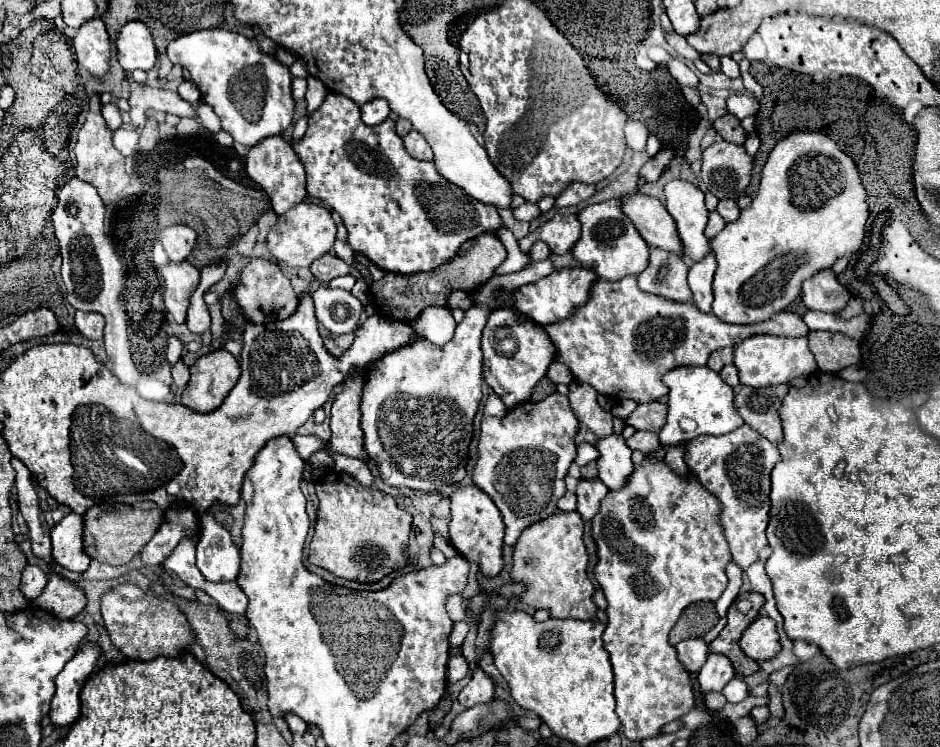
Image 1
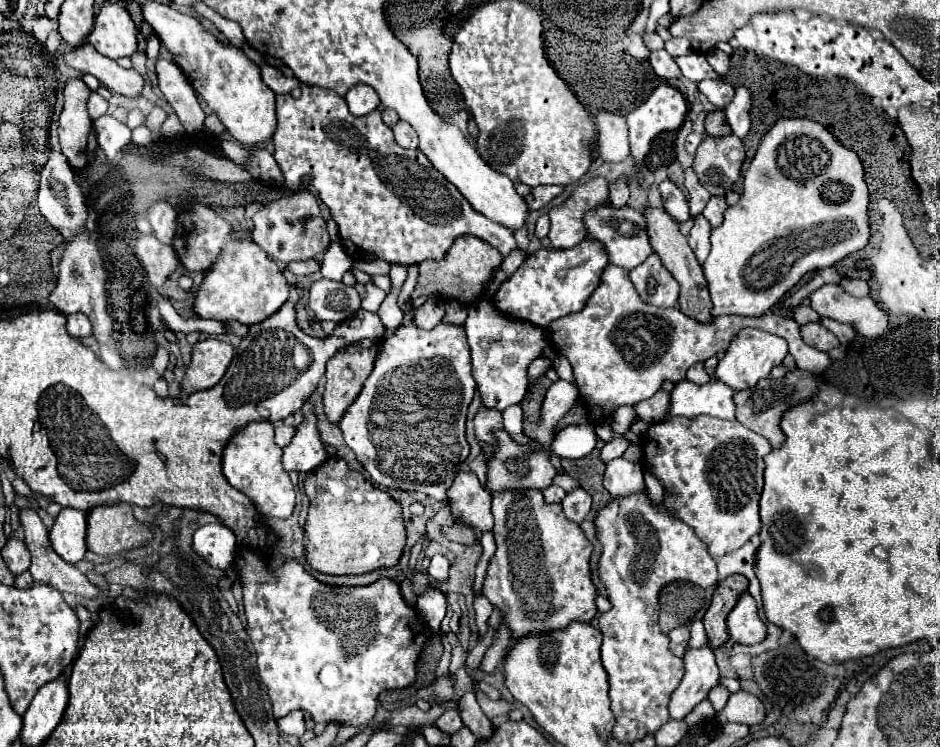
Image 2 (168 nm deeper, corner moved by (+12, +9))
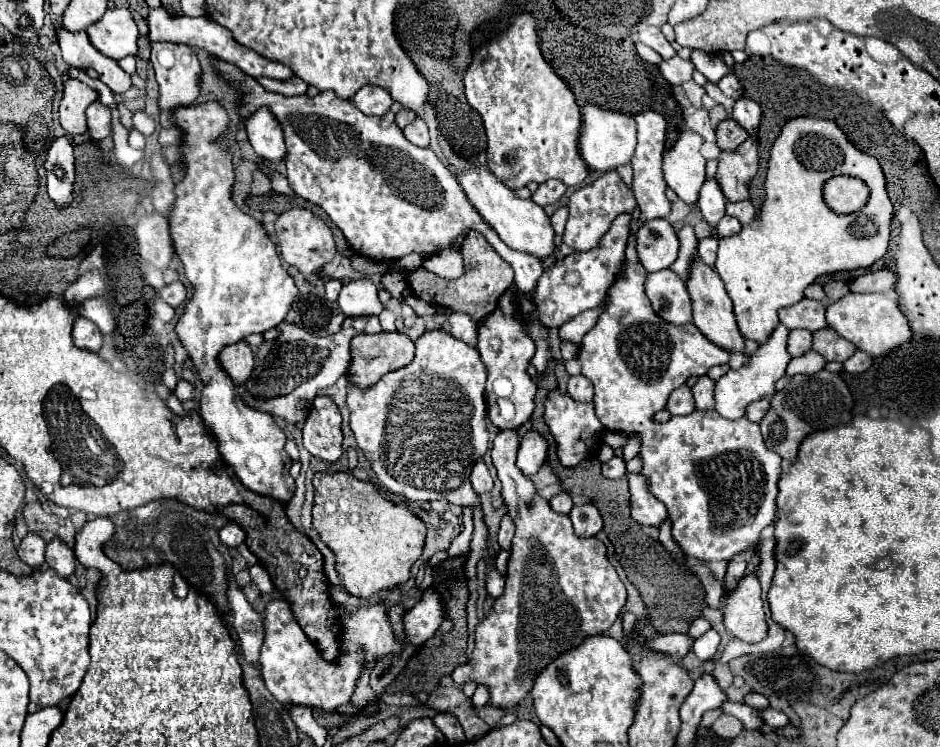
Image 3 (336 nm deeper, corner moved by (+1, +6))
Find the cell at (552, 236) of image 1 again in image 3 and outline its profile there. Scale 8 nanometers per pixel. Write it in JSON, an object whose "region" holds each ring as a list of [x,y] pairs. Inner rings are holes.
{"region":[[[608,171],[602,177],[598,177],[594,183],[578,189],[570,201],[568,201],[568,223],[566,223],[566,231],[564,231],[564,243],[568,247],[572,247],[574,251],[588,251],[592,247],[598,245],[598,241],[602,239],[602,235],[608,231],[610,223],[614,221],[614,217],[618,217],[620,213],[632,213],[636,207],[636,199],[632,195],[632,191],[622,183],[620,175],[616,171]]]}

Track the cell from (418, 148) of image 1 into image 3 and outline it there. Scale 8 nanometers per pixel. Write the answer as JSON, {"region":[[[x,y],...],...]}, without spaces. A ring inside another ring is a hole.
{"region":[[[416,117],[416,119],[404,129],[404,137],[406,137],[410,143],[418,145],[418,147],[428,147],[428,127],[426,127],[424,119]]]}

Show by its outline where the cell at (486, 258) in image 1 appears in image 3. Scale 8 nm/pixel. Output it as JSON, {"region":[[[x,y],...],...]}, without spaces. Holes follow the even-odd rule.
{"region":[[[468,233],[460,247],[460,253],[464,257],[464,275],[462,277],[444,279],[444,277],[438,277],[436,273],[426,271],[424,267],[420,267],[420,269],[412,271],[406,277],[406,281],[418,299],[422,299],[434,307],[446,307],[452,311],[468,313],[472,317],[472,321],[478,323],[488,313],[492,313],[492,309],[496,309],[498,297],[512,285],[514,273],[512,273],[512,267],[488,245],[488,241],[480,233]]]}

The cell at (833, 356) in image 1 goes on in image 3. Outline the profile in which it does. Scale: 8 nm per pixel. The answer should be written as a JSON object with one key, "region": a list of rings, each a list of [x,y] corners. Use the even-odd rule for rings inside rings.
{"region":[[[824,327],[824,329],[814,333],[812,349],[818,351],[828,361],[846,361],[854,353],[856,347],[848,339],[840,337],[834,329]]]}

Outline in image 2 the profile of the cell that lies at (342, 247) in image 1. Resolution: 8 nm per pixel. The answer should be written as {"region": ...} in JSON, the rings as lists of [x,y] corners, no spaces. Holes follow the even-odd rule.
{"region":[[[333,242],[321,262],[321,274],[323,278],[329,278],[329,280],[341,280],[343,272],[349,270],[351,264],[353,260],[349,260],[345,248],[339,242]]]}

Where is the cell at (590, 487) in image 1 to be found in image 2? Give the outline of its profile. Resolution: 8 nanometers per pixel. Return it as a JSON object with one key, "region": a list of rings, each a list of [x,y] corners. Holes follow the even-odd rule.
{"region":[[[575,488],[565,496],[561,506],[569,520],[581,524],[587,518],[587,514],[591,512],[591,496],[583,488]]]}

